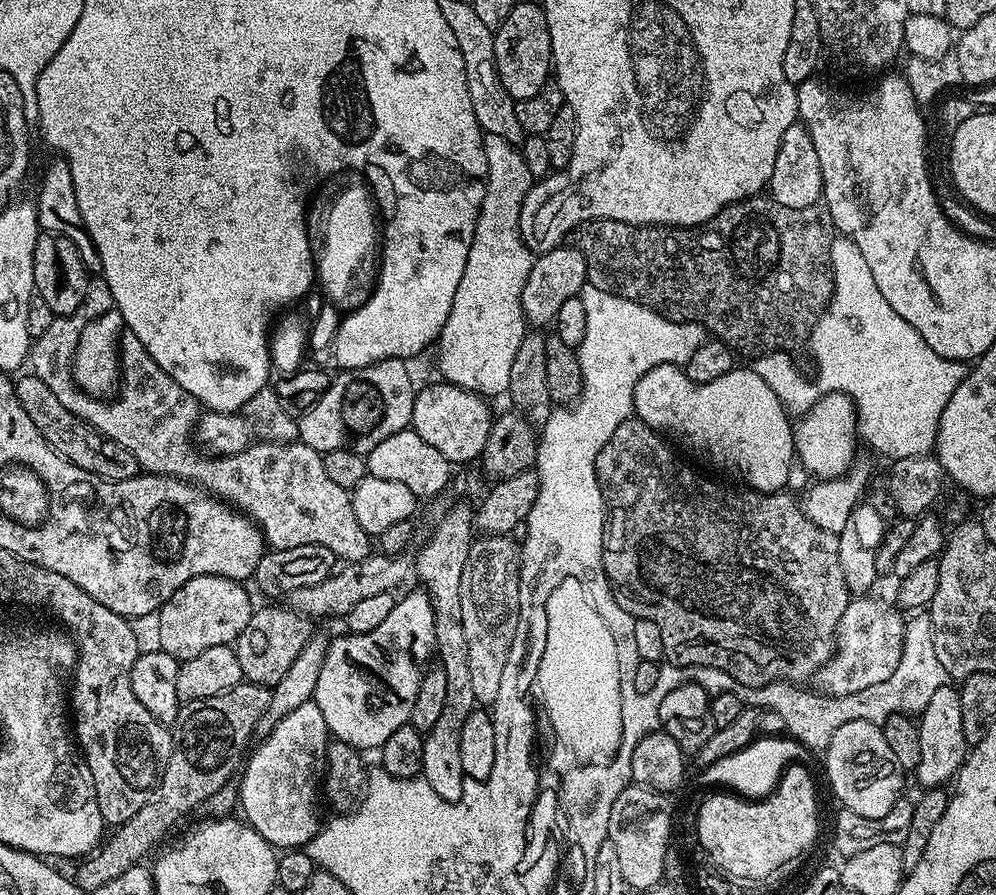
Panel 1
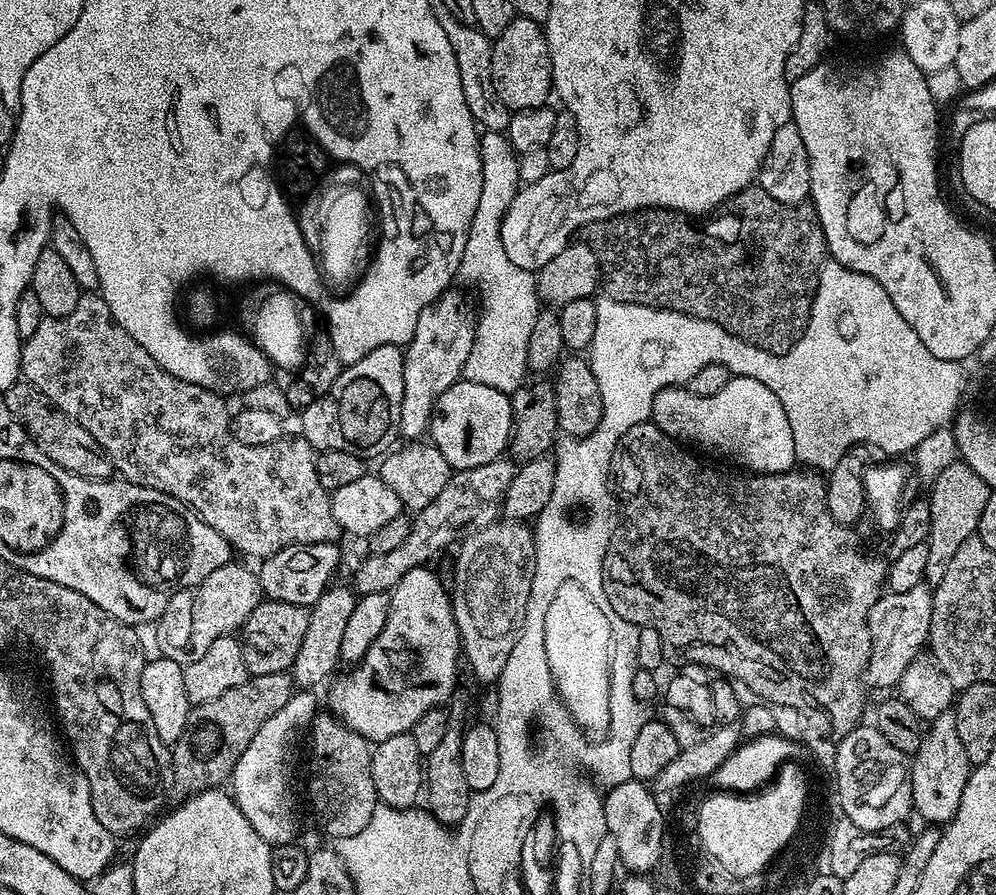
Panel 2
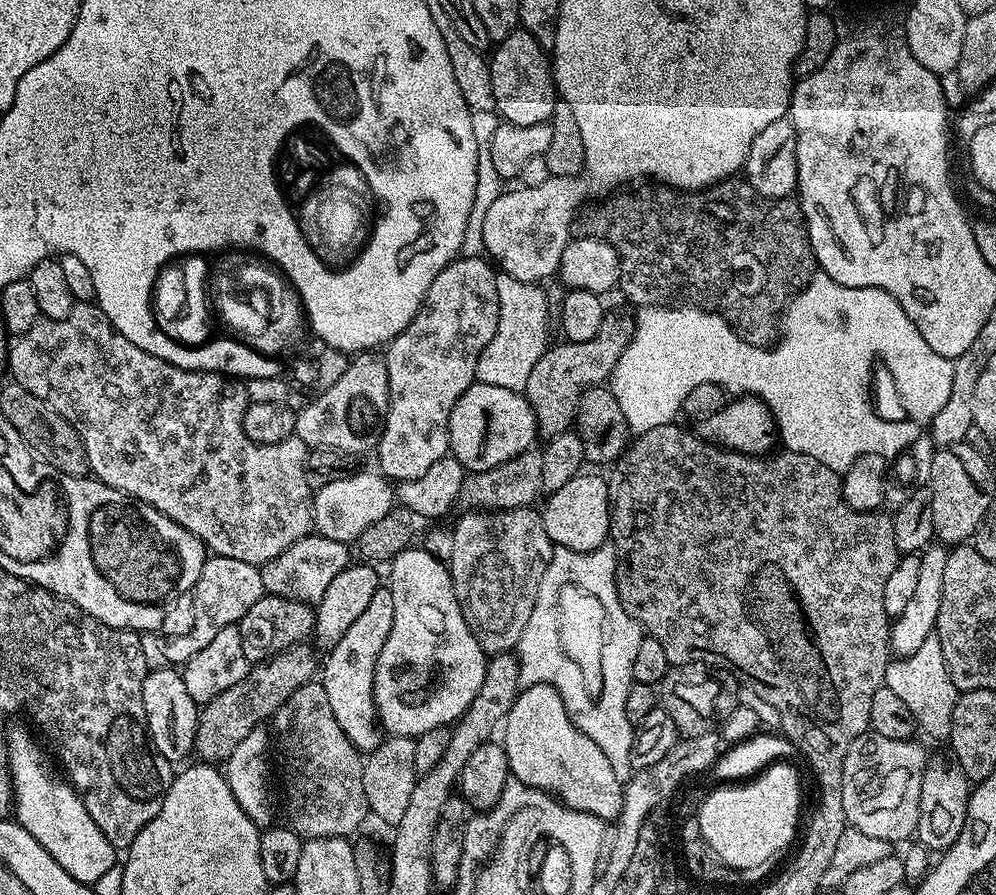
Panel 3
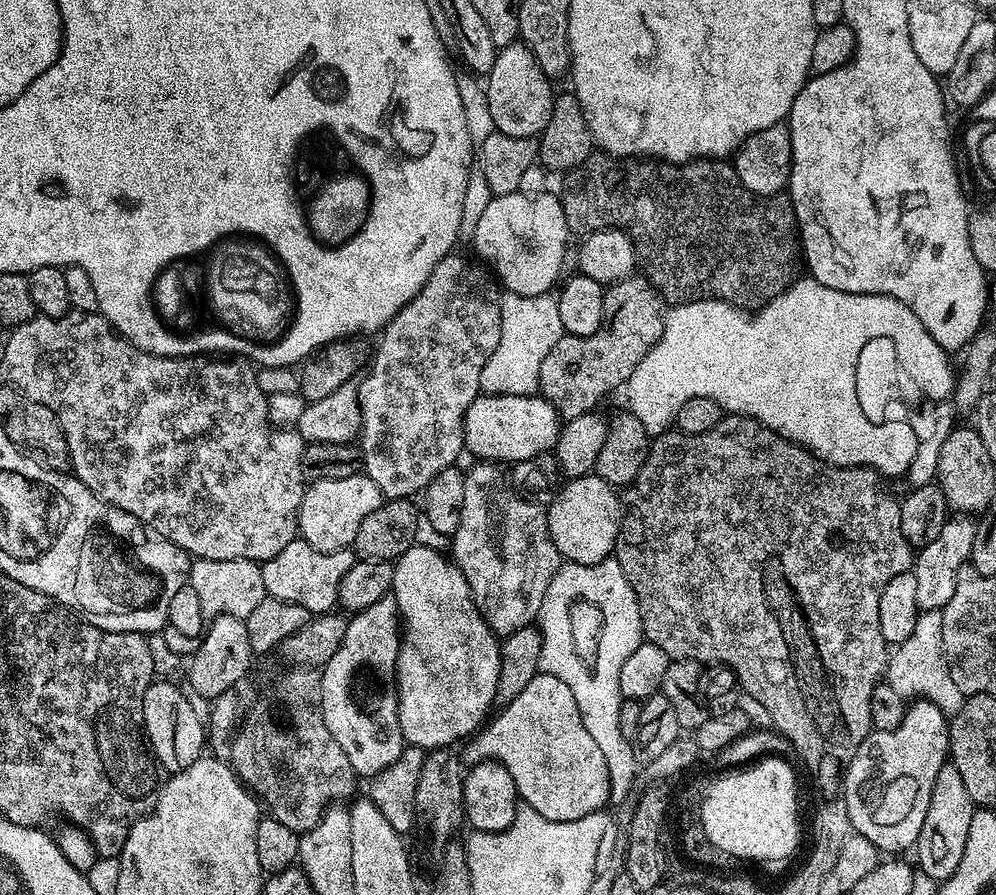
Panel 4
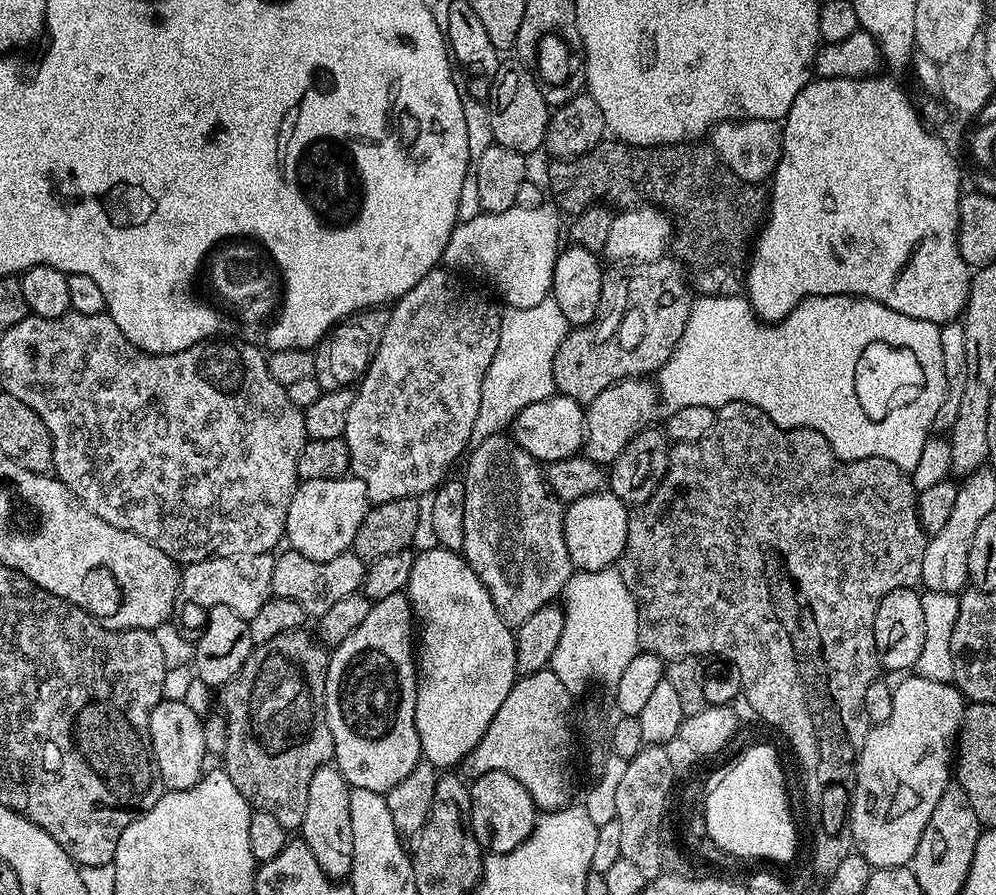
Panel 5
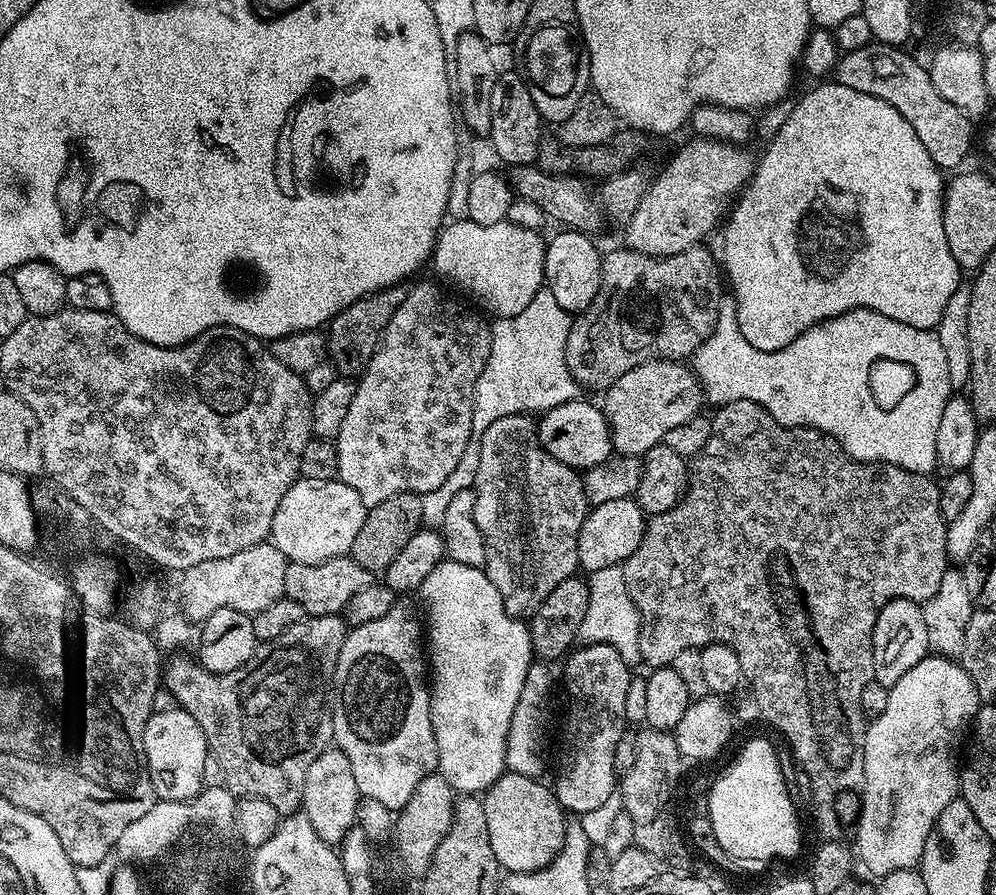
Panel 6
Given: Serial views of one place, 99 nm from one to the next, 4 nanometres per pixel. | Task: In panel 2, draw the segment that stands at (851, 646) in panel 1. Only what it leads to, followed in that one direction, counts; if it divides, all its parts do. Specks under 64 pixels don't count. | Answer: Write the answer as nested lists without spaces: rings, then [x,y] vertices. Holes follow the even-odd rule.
[[[921,582],[914,590],[905,592],[885,591],[868,611],[868,629],[872,649],[868,659],[866,680],[876,688],[895,689],[906,673],[907,667],[925,651],[930,630],[933,589]]]

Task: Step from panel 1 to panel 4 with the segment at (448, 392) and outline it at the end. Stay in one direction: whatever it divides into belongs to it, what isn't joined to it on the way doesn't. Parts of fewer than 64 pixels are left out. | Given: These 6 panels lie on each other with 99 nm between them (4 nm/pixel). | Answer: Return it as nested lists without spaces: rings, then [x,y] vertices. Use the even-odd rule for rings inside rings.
[[[485,396],[476,397],[476,401],[466,410],[464,415],[464,446],[476,455],[480,462],[493,462],[501,466],[515,466],[518,462],[529,460],[535,456],[551,453],[556,447],[556,439],[560,437],[562,421],[554,406],[543,396]]]

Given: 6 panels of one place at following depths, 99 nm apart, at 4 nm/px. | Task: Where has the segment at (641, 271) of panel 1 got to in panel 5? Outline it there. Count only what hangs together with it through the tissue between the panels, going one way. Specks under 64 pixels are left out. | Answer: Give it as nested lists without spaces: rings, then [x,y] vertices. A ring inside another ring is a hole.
[[[605,138],[586,154],[556,158],[551,163],[546,188],[561,213],[569,212],[575,218],[611,192],[620,210],[655,205],[677,221],[684,220],[674,232],[674,256],[686,266],[691,287],[700,296],[735,296],[745,287],[750,241],[766,219],[766,192],[735,176],[707,143],[643,148]]]

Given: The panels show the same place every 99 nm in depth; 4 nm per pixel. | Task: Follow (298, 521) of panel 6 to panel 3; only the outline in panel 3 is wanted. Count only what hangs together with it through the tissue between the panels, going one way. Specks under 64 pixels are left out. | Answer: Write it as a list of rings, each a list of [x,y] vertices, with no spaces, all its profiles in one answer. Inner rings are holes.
[[[357,470],[346,478],[338,478],[338,482],[326,482],[326,486],[315,489],[312,497],[312,523],[319,535],[351,545],[359,541],[366,526],[378,522],[378,518],[382,518],[393,507],[393,485],[379,471]]]

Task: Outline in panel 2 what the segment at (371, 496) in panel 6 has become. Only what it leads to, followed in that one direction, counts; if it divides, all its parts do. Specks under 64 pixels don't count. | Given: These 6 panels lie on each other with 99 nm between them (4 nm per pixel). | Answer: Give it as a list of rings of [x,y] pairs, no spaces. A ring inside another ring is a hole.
[[[456,290],[445,292],[418,314],[418,326],[414,326],[414,334],[404,348],[401,437],[416,442],[427,433],[432,407],[443,392],[450,390],[450,386],[463,377],[466,358],[470,356],[470,346],[475,337],[474,316],[468,313],[468,300],[459,296]]]

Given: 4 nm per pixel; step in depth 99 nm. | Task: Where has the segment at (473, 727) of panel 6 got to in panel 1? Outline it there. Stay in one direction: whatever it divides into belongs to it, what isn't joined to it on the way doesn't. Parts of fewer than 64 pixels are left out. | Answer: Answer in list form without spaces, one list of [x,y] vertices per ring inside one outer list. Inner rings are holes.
[[[423,590],[397,599],[394,610],[369,632],[343,634],[326,650],[314,697],[329,733],[361,750],[383,748],[386,738],[408,723],[422,675],[420,664],[433,659],[436,646],[432,599]]]

